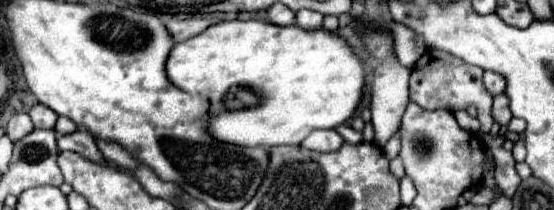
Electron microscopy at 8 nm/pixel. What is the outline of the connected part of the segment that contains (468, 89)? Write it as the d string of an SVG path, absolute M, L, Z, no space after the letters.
M431 49L431 53L425 53L417 63L415 69L411 73L411 93L409 99L415 101L417 105L421 105L423 109L467 109L467 105L475 105L479 115L479 123L481 124L479 134L489 133L489 127L493 123L491 117L491 101L493 97L485 91L483 87L483 69L473 67L463 63L461 59L443 53L443 51L435 51Z

